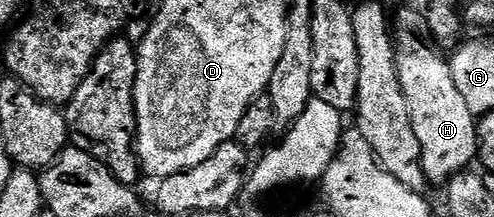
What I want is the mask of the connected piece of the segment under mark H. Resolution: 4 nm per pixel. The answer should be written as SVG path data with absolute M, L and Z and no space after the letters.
M404 31L395 36L397 48L396 64L398 77L402 81L402 93L406 97L406 109L410 109L410 125L414 125L414 133L418 137L418 145L422 145L422 165L429 184L447 184L449 179L459 171L471 168L478 155L478 119L472 115L465 98L458 93L451 76L451 65L447 58L438 52L424 47L424 43L412 31Z

